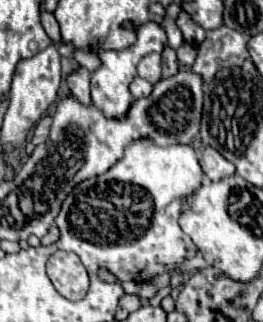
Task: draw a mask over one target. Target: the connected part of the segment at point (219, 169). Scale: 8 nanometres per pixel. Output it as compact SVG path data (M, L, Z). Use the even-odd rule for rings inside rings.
M203 146L199 150L199 164L209 180L221 180L235 172L235 166L219 150L211 146Z

